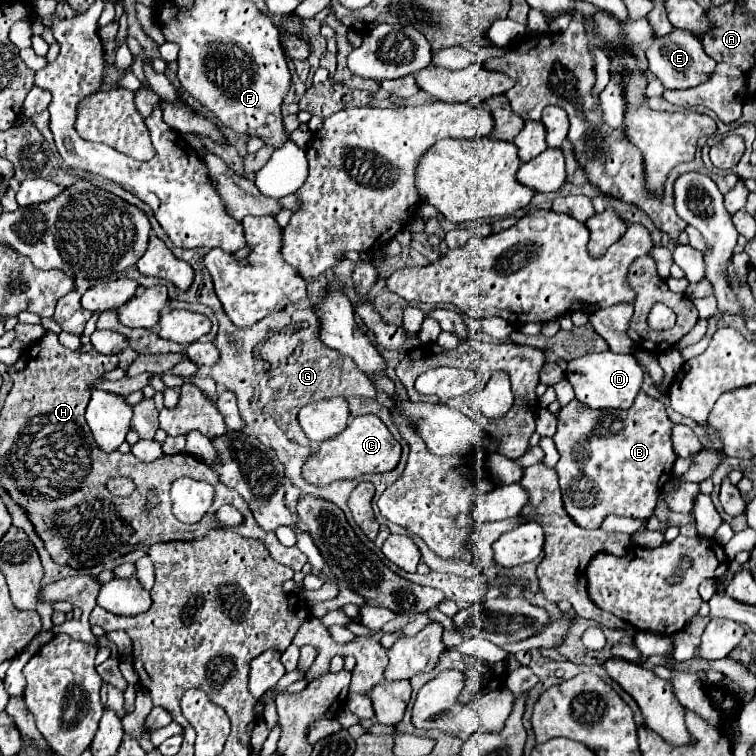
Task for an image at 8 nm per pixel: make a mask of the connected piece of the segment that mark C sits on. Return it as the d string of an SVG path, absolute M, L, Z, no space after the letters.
M366 414L366 416L356 416L352 418L352 422L346 426L344 432L340 432L338 436L324 440L318 448L318 452L314 452L310 456L310 460L304 466L304 478L312 484L324 486L330 484L334 480L342 480L342 478L358 478L362 474L376 474L376 472L388 472L392 470L398 460L400 460L400 444L398 440L390 434L390 430L384 426L384 422L374 416L374 414Z

